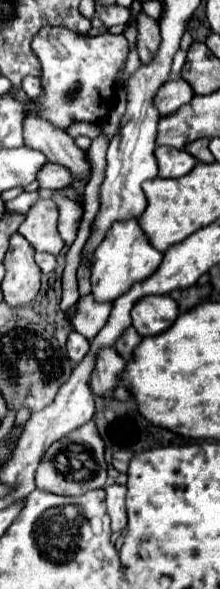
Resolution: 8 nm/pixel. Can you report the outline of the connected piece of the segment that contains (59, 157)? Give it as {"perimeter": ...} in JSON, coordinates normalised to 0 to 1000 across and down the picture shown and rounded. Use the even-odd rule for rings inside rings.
{"perimeter":[[[136,199],[109,202],[109,239],[127,250],[191,256],[218,273],[236,277],[273,277],[291,284],[309,284],[309,290],[327,290],[327,297],[345,297],[345,311],[327,311],[327,321],[364,331],[364,348],[382,345],[382,317],[409,307],[409,277],[391,273],[391,260],[345,250],[336,236],[227,212],[218,205],[182,202],[182,199]]]}

